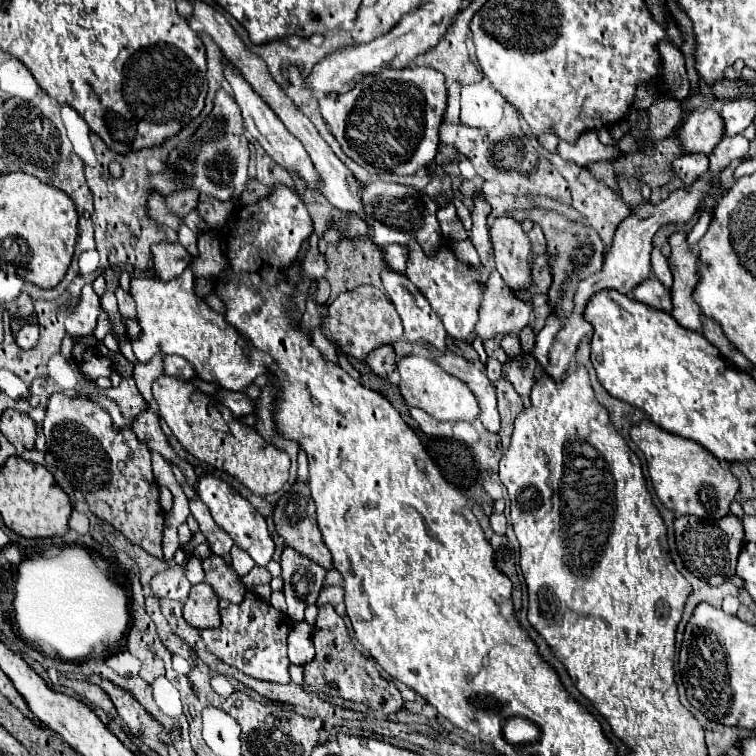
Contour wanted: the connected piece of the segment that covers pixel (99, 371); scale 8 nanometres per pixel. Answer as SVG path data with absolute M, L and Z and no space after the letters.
M95 355L91 361L87 361L87 363L81 365L81 373L83 373L87 379L109 377L113 371L115 371L113 361L111 361L109 357L101 357L101 355Z

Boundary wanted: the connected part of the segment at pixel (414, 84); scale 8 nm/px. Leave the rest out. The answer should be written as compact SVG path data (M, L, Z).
M405 67L385 71L383 75L369 75L343 95L325 95L319 99L321 115L327 121L333 137L339 141L343 153L349 155L357 165L377 175L413 175L427 167L433 161L439 145L439 123L445 107L445 79L439 71L429 67Z

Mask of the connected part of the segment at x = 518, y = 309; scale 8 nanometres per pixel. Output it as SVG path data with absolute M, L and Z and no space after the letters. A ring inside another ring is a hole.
M497 270L485 281L475 333L481 339L491 339L505 333L519 333L529 325L531 303L511 295Z

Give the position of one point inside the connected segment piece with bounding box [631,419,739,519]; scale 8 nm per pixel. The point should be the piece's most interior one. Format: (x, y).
(688, 480)

